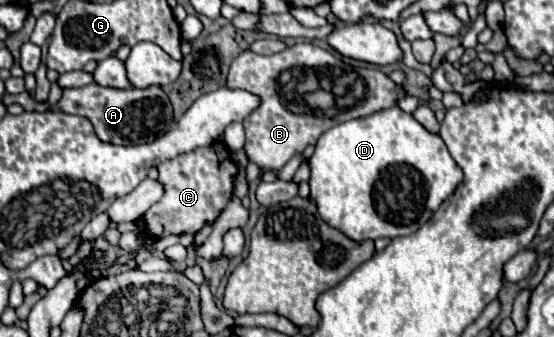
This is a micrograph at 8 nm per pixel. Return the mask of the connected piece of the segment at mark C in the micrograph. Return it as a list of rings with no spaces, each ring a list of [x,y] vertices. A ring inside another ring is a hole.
[[[215,142],[207,148],[195,148],[187,154],[179,154],[171,160],[159,162],[159,184],[163,184],[163,198],[155,202],[139,220],[143,222],[143,230],[139,238],[151,236],[155,240],[171,236],[171,234],[195,234],[203,226],[213,224],[219,214],[225,210],[233,196],[235,176],[239,172],[237,164],[231,158],[231,152],[225,144]]]

